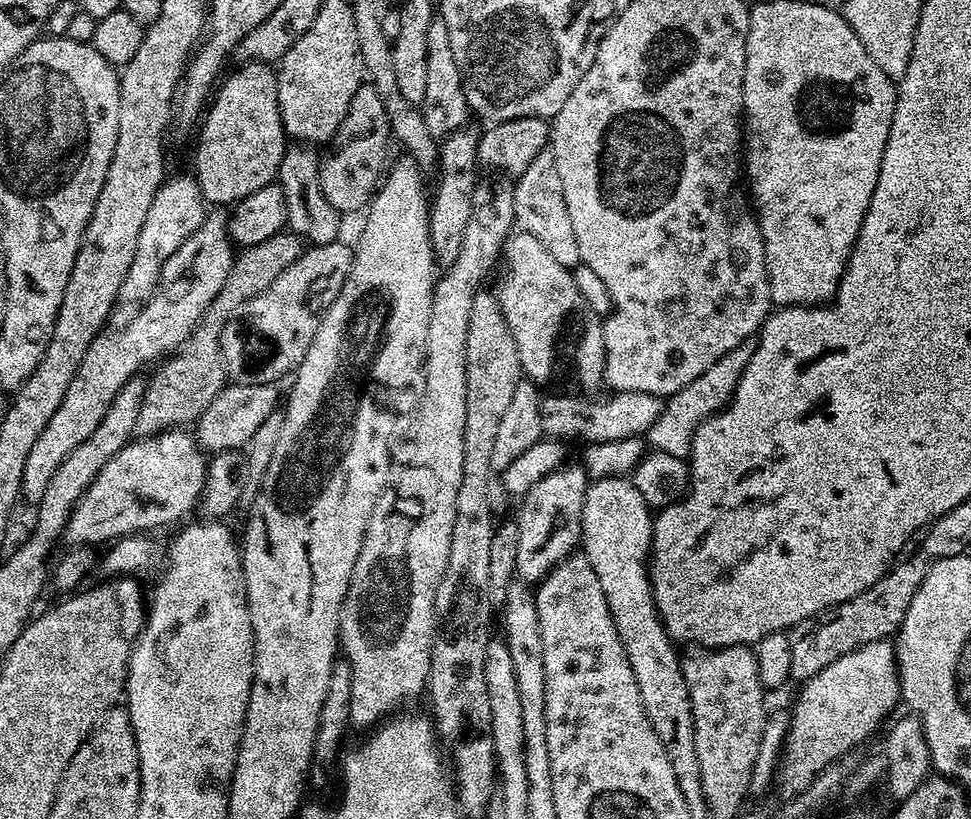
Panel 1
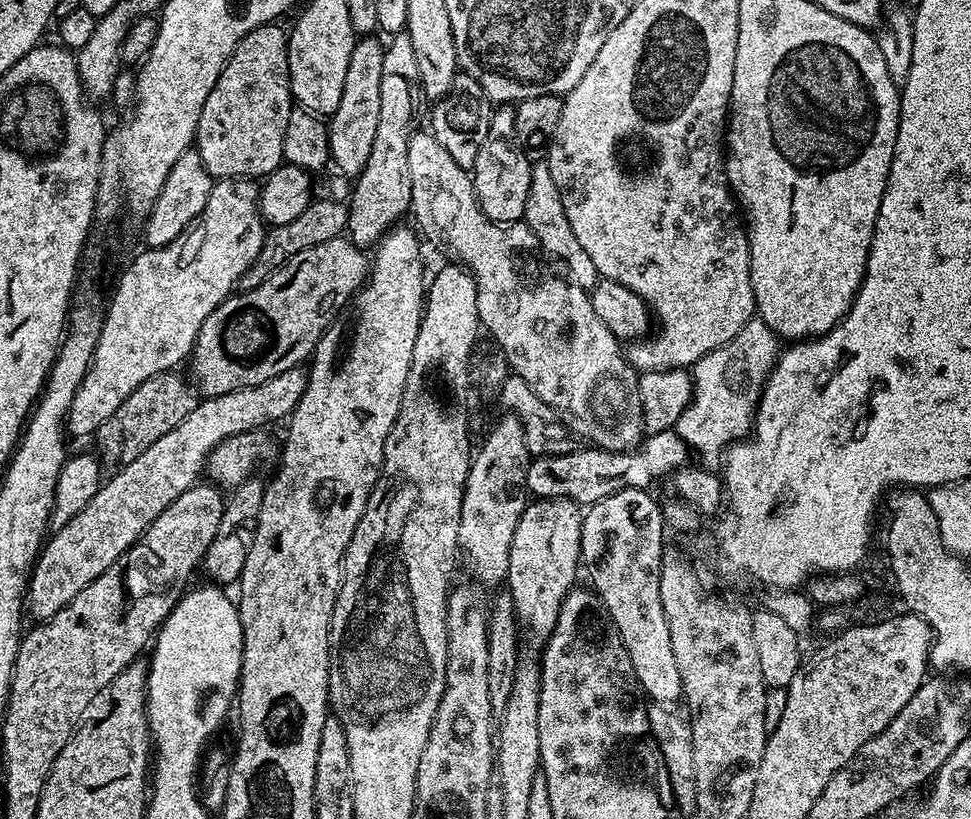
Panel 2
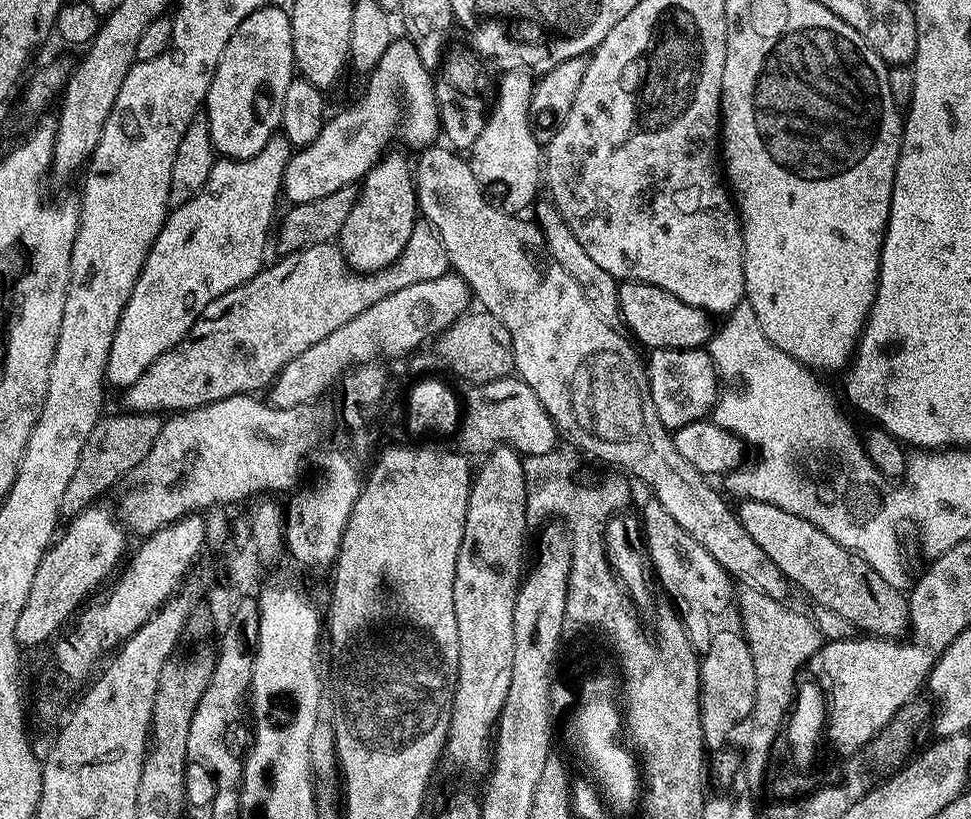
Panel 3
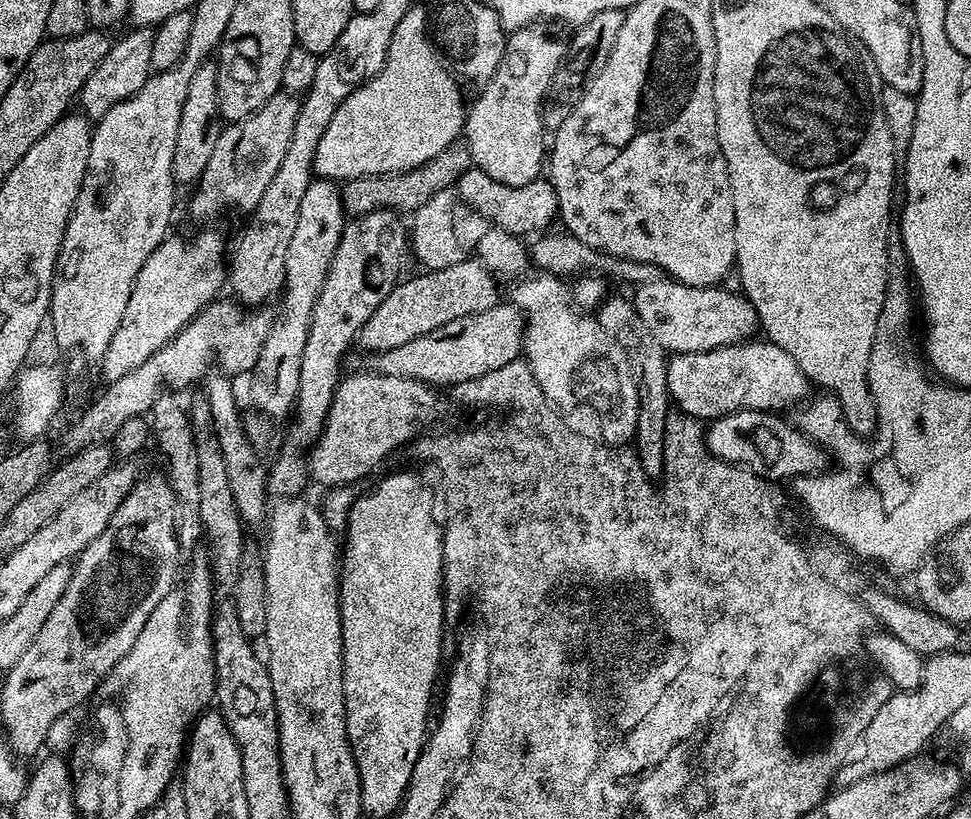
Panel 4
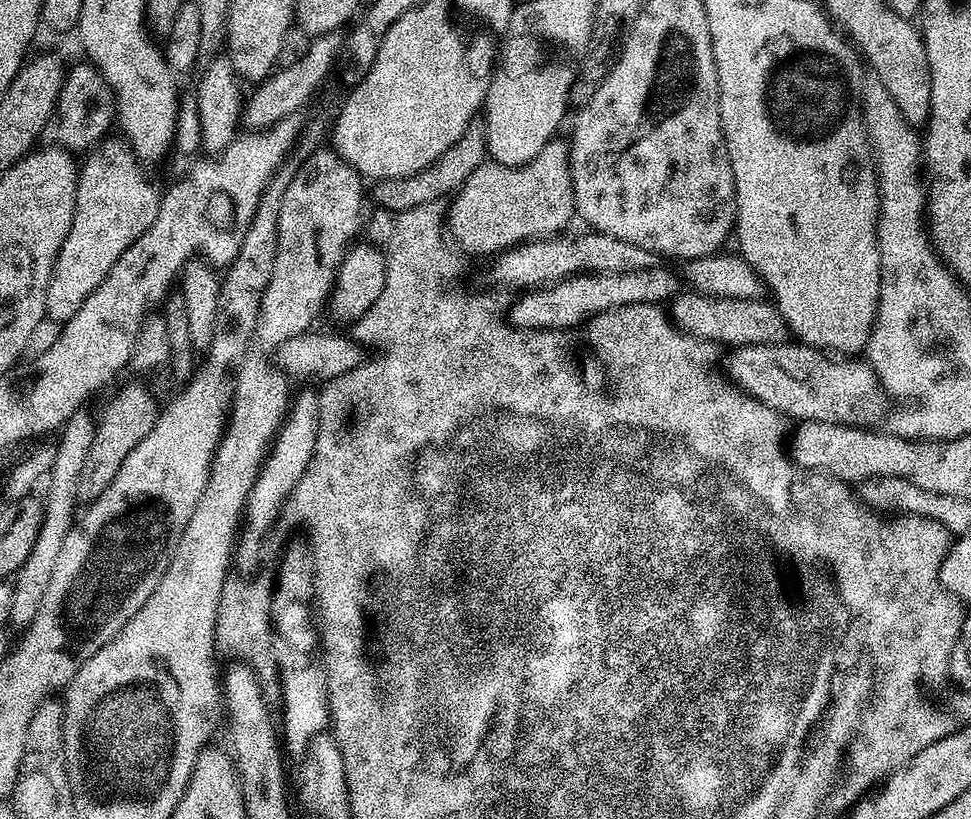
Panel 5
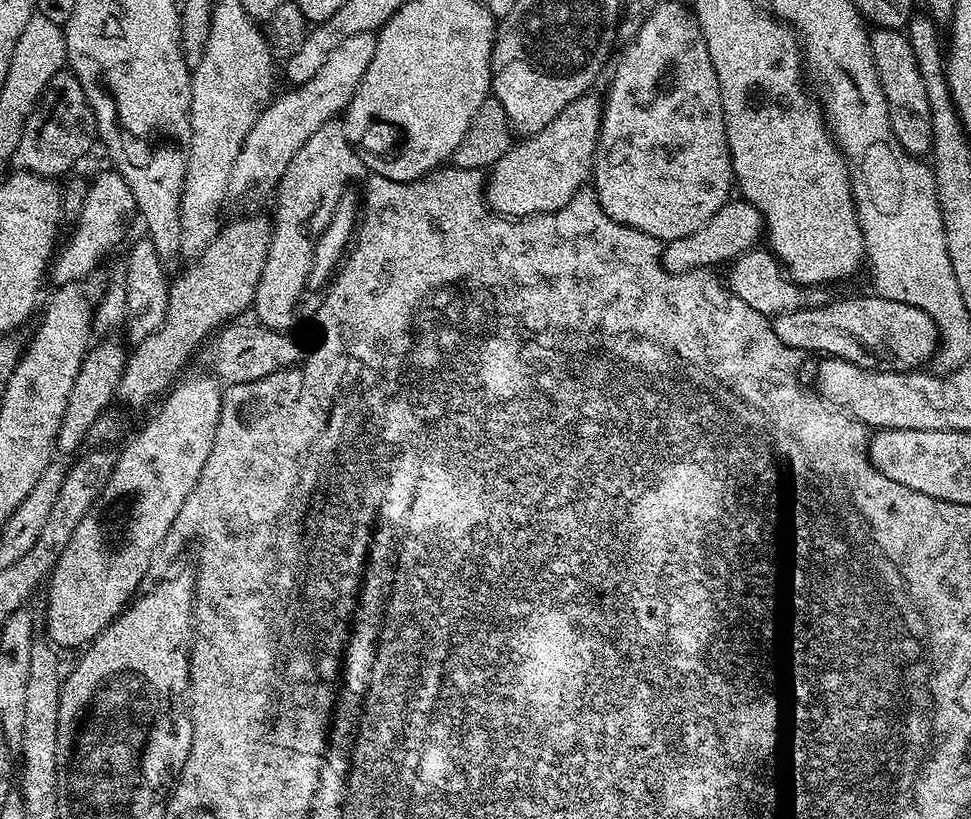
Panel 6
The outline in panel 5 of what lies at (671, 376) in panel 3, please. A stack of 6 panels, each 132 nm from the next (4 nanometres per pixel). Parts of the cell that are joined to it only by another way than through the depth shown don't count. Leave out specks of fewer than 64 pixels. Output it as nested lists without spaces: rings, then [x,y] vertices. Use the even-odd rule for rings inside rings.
[[[799,342],[755,344],[737,348],[731,354],[733,356],[728,360],[727,379],[753,400],[778,410],[784,417],[791,418],[793,421],[816,420],[820,424],[876,426],[884,415],[885,417],[889,415],[890,397],[880,385],[880,379],[872,369],[872,365],[863,359],[833,358],[827,351]]]

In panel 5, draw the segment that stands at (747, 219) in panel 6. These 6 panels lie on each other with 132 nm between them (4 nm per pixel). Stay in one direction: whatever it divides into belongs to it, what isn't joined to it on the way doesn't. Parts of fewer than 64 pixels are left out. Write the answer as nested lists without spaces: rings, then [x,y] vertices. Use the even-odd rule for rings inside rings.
[[[657,266],[655,268],[646,268],[630,270],[624,273],[599,273],[599,274],[581,274],[572,275],[567,279],[557,280],[551,286],[533,287],[525,291],[524,296],[517,302],[513,308],[510,308],[510,323],[514,328],[538,328],[541,330],[569,330],[576,328],[592,319],[593,316],[609,312],[611,308],[621,308],[622,306],[632,306],[634,304],[659,304],[671,301],[673,297],[681,291],[682,280],[679,275],[676,276],[668,268]]]

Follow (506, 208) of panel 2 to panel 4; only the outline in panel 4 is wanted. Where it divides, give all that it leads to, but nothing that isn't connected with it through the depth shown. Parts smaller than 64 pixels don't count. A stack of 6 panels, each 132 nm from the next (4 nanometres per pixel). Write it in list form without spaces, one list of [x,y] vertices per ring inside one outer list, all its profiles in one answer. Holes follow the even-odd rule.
[[[529,26],[527,28],[517,28],[507,37],[504,45],[504,53],[502,54],[502,62],[498,62],[498,70],[489,78],[488,83],[479,89],[480,97],[476,101],[471,101],[470,107],[467,109],[464,118],[463,139],[466,141],[472,162],[475,167],[482,169],[486,174],[490,174],[490,178],[494,178],[494,182],[502,182],[506,186],[526,186],[526,182],[537,179],[541,175],[540,163],[546,160],[546,140],[544,144],[544,136],[546,137],[546,129],[542,118],[540,117],[540,107],[544,104],[544,95],[548,93],[548,87],[552,85],[552,79],[556,77],[566,59],[566,44],[560,40],[555,40],[552,36],[547,36],[543,32],[543,27]]]

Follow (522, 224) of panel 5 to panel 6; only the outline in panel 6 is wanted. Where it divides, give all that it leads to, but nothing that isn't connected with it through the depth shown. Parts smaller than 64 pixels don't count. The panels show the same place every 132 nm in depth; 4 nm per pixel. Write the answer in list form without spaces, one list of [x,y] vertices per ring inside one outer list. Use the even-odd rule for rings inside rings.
[[[585,94],[574,102],[570,102],[570,106],[566,106],[566,110],[562,110],[562,114],[558,114],[558,118],[554,118],[554,122],[546,122],[546,126],[542,126],[542,130],[538,130],[533,136],[525,136],[519,142],[513,143],[512,148],[506,150],[506,154],[502,154],[502,158],[498,158],[498,162],[492,165],[486,176],[486,199],[488,207],[496,215],[519,218],[522,216],[541,216],[543,212],[557,212],[562,210],[562,206],[566,206],[566,202],[570,202],[570,198],[574,198],[576,192],[581,191],[589,183],[592,165],[596,162],[596,143],[600,140],[600,123],[604,117],[601,97],[598,98],[592,95]]]

